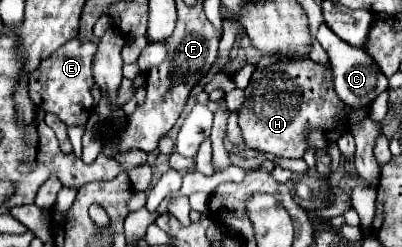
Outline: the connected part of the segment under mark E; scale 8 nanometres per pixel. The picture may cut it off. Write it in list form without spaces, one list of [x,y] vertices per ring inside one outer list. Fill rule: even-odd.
[[[78,39],[66,41],[54,55],[44,59],[38,69],[30,75],[30,99],[36,107],[44,109],[46,113],[54,113],[58,118],[70,126],[83,126],[87,123],[93,109],[94,101],[90,87],[94,85],[92,79],[92,63],[98,45],[88,41],[82,43]]]

